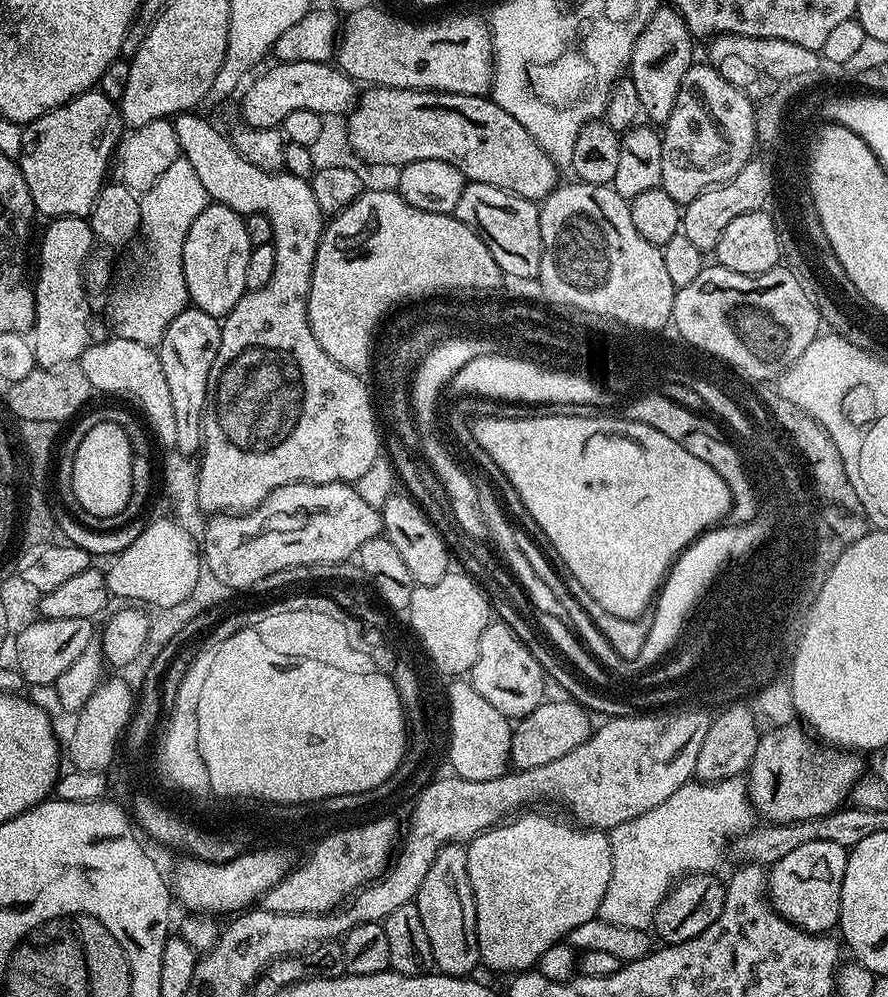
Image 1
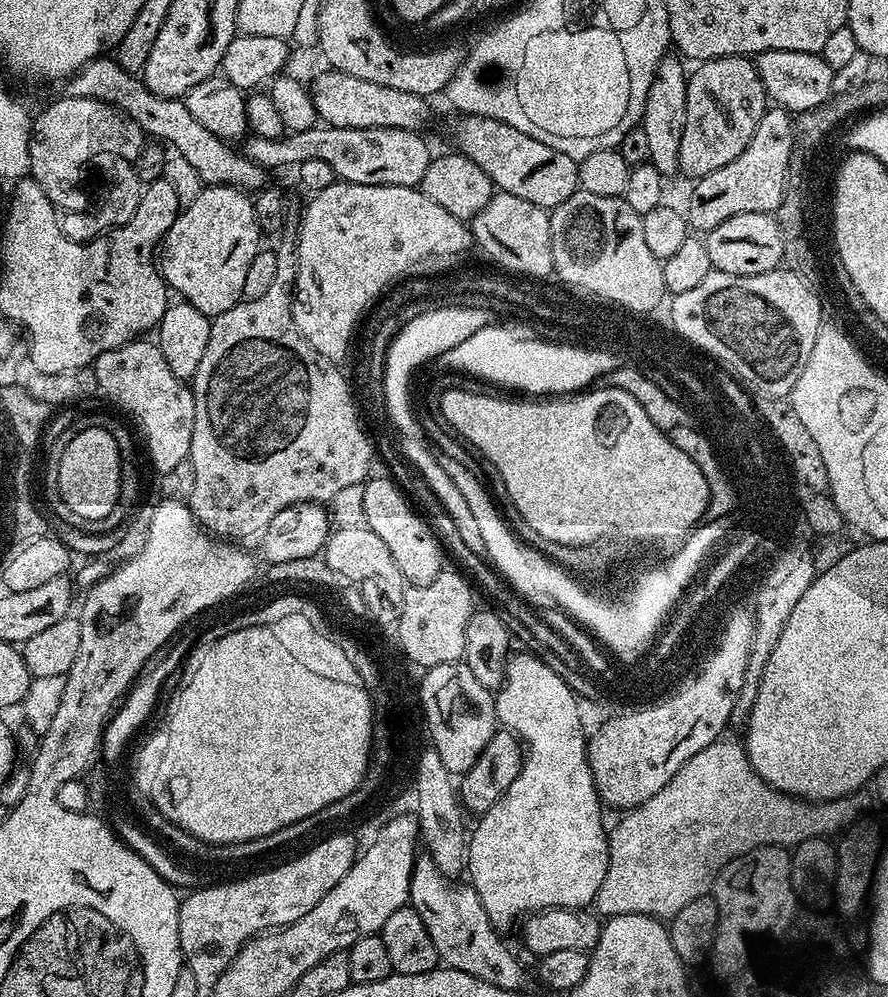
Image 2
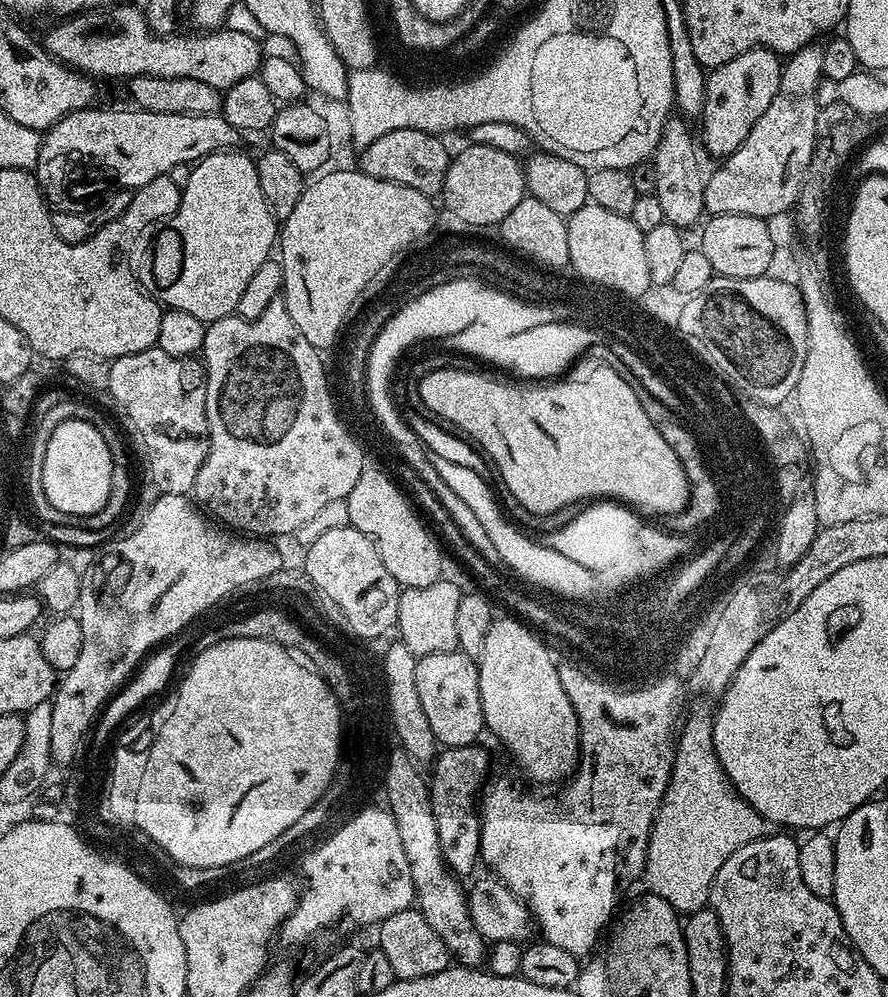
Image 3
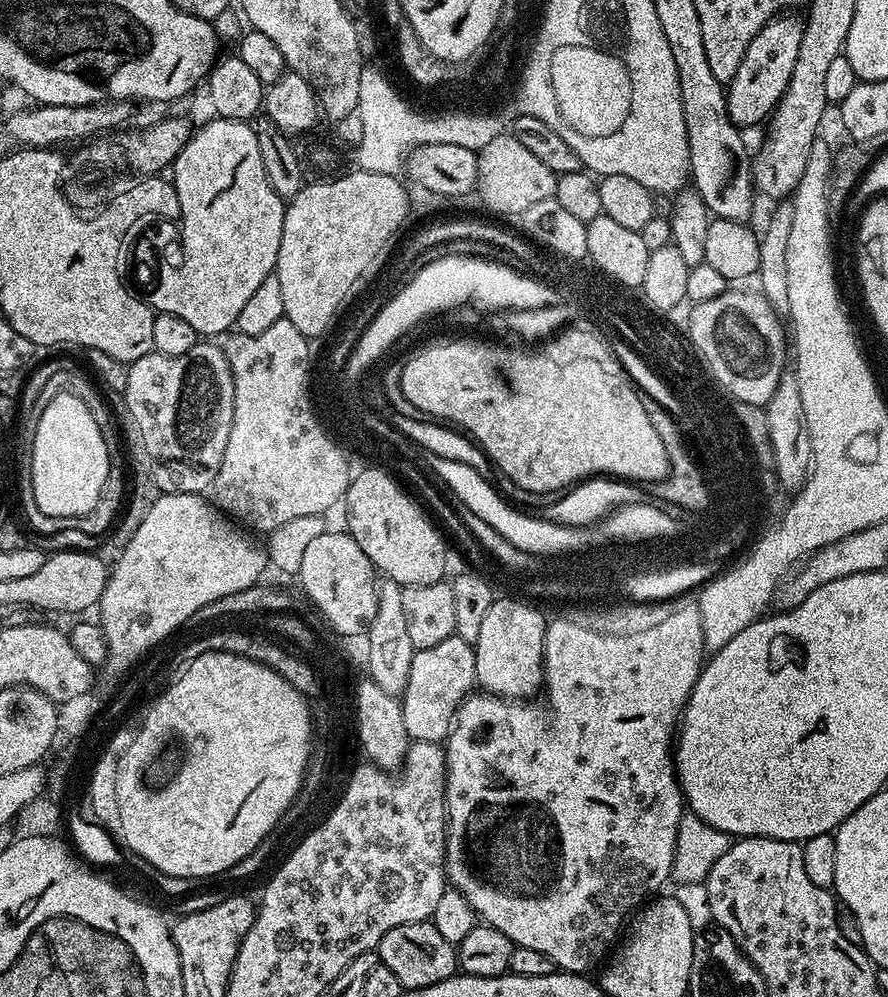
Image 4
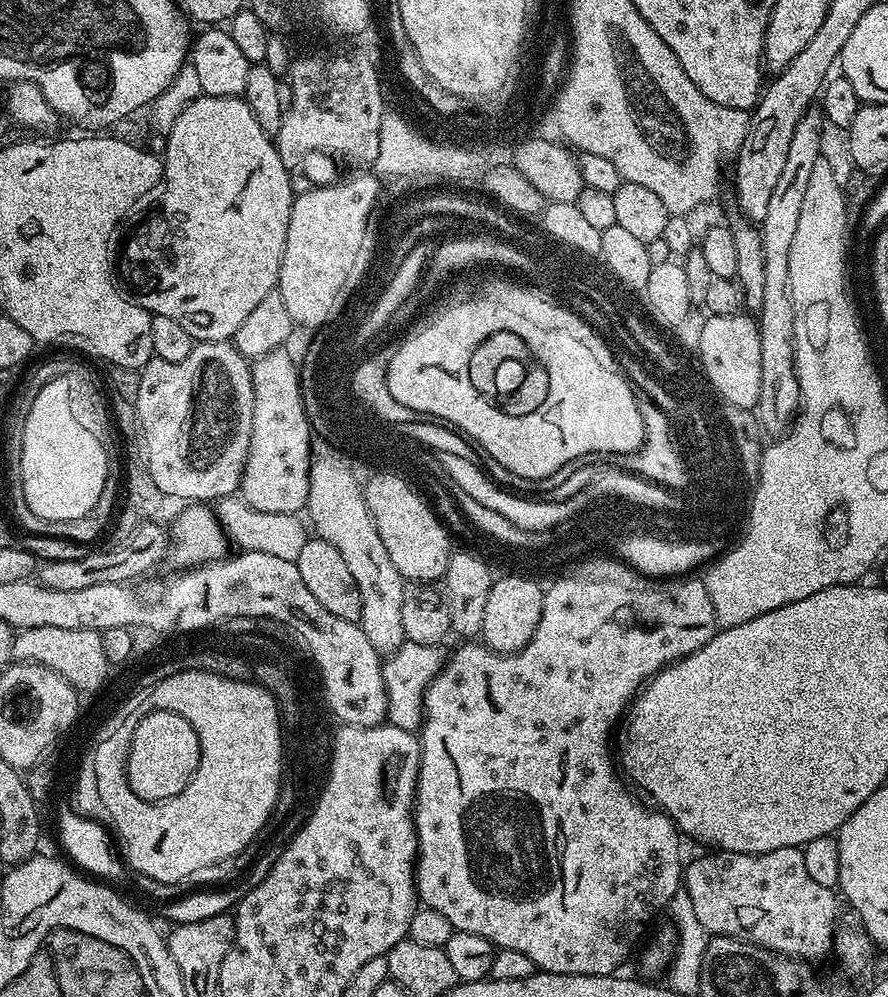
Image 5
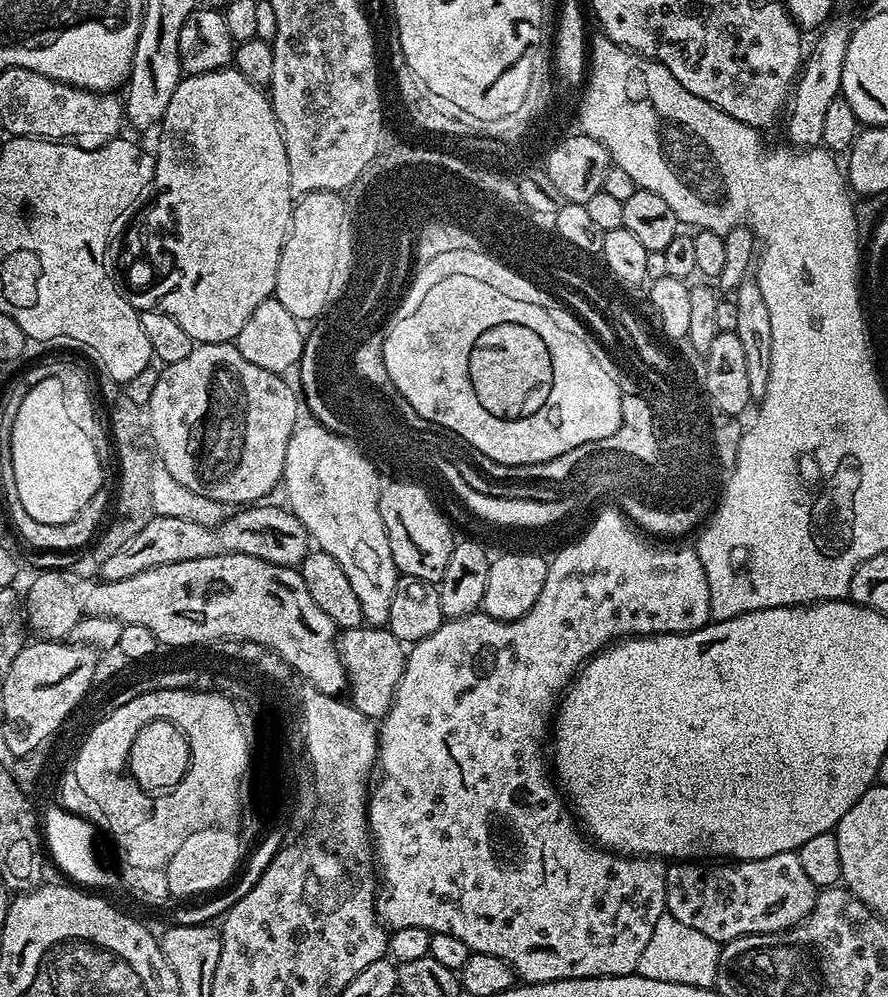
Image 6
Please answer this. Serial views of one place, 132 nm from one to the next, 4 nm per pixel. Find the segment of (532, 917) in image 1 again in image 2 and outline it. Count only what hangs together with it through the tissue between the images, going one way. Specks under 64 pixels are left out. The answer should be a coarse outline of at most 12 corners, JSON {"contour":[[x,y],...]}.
{"contour":[[509,659],[497,721],[524,765],[471,829],[497,930],[587,909],[610,836],[582,704]]}

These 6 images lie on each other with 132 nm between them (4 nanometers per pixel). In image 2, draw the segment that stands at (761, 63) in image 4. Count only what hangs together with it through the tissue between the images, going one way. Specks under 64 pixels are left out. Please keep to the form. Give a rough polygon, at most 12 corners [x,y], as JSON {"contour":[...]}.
{"contour":[[746,56],[697,63],[679,171],[734,162],[769,97]]}

